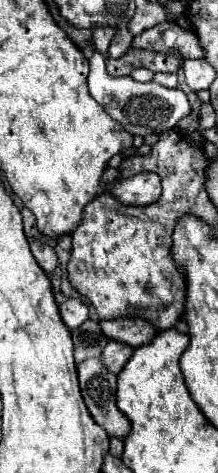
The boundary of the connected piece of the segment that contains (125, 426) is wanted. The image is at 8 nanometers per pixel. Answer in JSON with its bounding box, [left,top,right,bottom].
[77,359,131,439]

